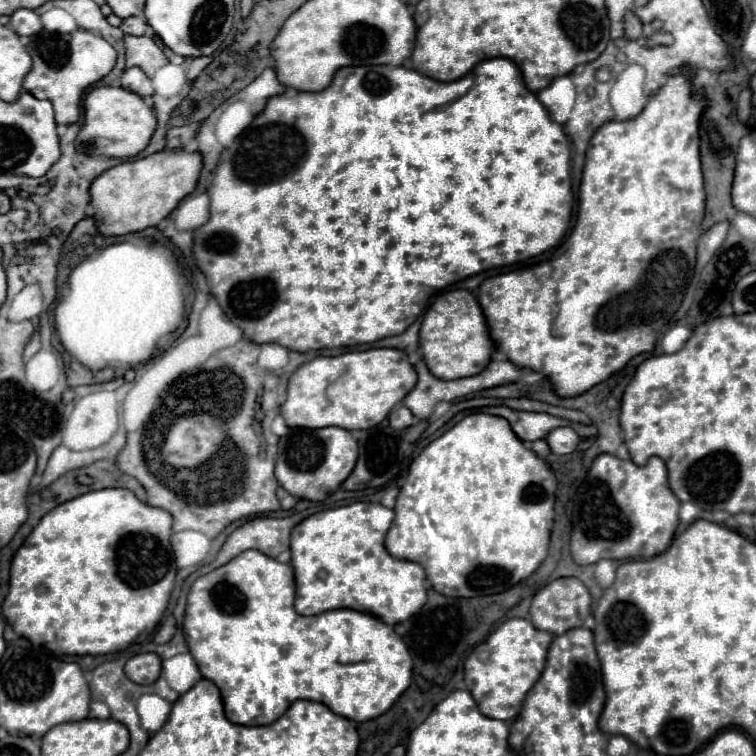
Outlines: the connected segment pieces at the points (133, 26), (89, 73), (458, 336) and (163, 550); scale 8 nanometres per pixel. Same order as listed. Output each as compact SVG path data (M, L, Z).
M143 16L125 18L119 28L121 28L125 34L131 34L131 36L143 36L143 34L147 32L147 20L145 20Z
M43 30L27 42L27 50L33 58L33 68L25 76L23 88L35 98L49 100L53 104L57 124L73 124L79 120L79 102L83 92L107 76L117 60L115 48L101 36L87 30L77 30L71 34L55 34Z
M469 290L441 292L423 316L419 348L429 372L433 372L433 376L441 376L441 380L457 380L457 376L475 376L481 372L481 368L489 364L495 346L489 338L477 298Z
M103 488L95 492L81 494L73 500L67 500L53 508L51 512L45 514L45 518L39 520L39 524L33 528L33 532L27 536L23 546L15 552L11 560L11 578L9 578L9 594L5 596L5 602L1 606L1 612L5 620L13 626L13 630L19 636L25 636L31 644L43 646L59 656L97 656L97 654L111 654L125 650L141 632L143 636L149 636L157 624L161 622L164 616L171 590L175 586L175 574L177 574L177 564L173 560L173 550L171 550L171 522L173 516L165 512L163 508L153 508L145 502L141 502L131 490L125 488Z

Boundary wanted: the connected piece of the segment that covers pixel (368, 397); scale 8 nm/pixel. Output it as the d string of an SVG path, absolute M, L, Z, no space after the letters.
M371 348L341 356L317 356L311 362L301 364L291 374L287 396L281 404L281 416L289 428L373 428L385 420L389 410L409 394L415 382L417 372L413 372L407 354L401 350Z

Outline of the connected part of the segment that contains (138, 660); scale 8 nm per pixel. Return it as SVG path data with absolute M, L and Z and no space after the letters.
M153 652L137 654L125 664L125 674L137 684L153 684L161 674L161 658Z

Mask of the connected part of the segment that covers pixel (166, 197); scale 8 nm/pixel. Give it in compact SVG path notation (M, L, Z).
M161 150L145 158L125 160L105 170L91 184L93 218L97 220L99 230L105 236L121 236L157 226L185 196L195 192L201 168L203 158L199 152Z

